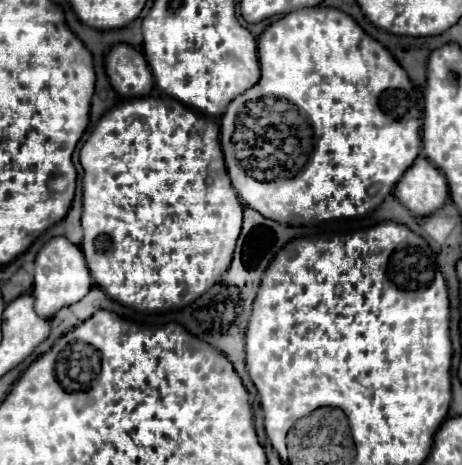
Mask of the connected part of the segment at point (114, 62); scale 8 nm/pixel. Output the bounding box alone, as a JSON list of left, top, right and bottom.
[106,44,154,96]

